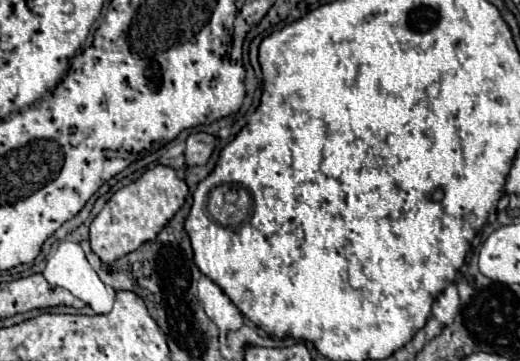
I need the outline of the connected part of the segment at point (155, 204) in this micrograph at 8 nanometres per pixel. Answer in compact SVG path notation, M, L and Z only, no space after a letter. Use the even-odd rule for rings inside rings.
M163 165L149 169L135 183L113 193L113 197L105 203L101 213L93 219L89 227L91 251L103 263L113 263L119 257L133 253L145 241L151 241L161 233L161 229L181 209L181 205L185 203L185 197L187 197L187 185L177 177L175 169L163 167Z

